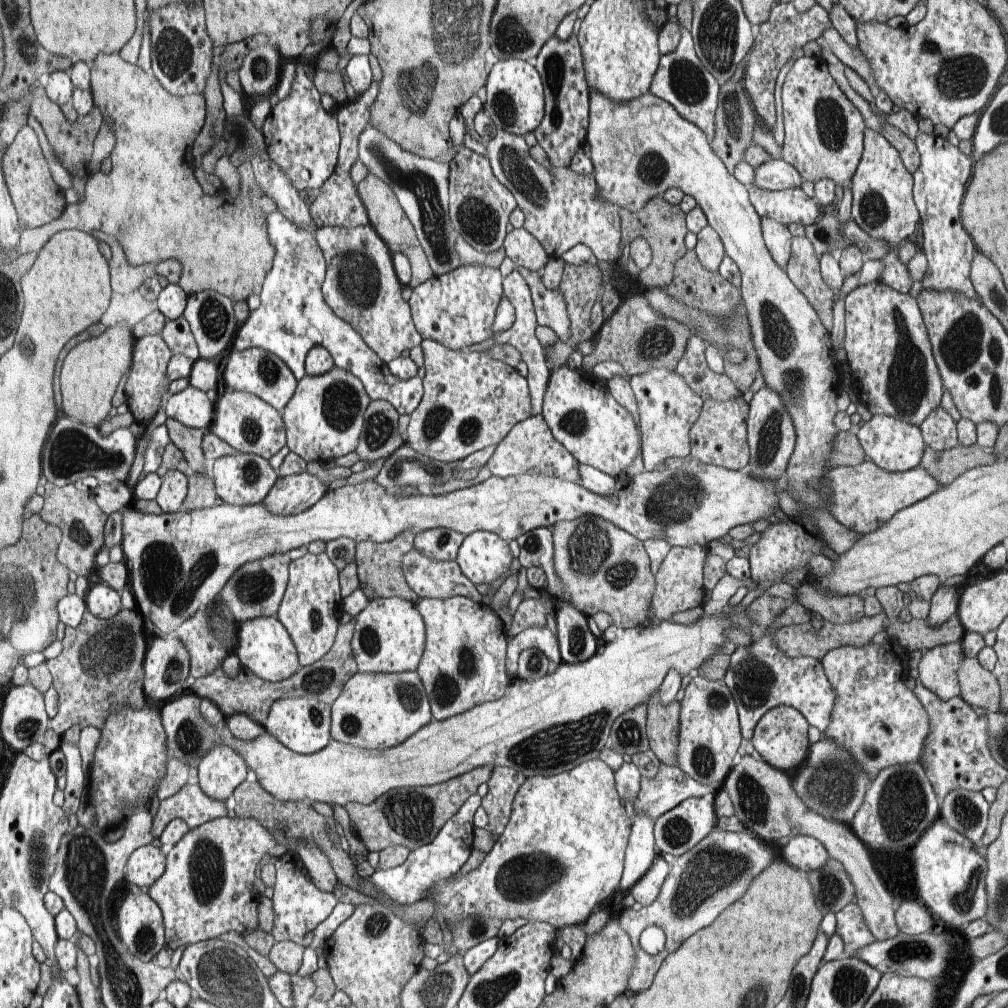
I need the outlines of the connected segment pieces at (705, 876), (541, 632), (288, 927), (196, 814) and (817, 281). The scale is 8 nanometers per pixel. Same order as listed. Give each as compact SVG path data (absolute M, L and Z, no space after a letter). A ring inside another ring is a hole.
M718 828L686 854L677 857L660 888L658 898L650 906L643 906L641 910L625 907L618 918L634 943L637 959L627 988L636 994L647 991L667 956L678 951L687 938L714 923L732 903L742 899L747 888L754 882L755 876L766 871L774 862L772 858L774 859L774 852L770 844L753 832L722 832ZM650 926L658 926L666 934L666 948L655 955L644 952L639 943L642 930Z
M526 628L512 638L512 644L508 651L508 676L512 676L512 678L518 676L519 656L529 648L540 650L548 657L548 660L556 662L556 664L563 663L559 643L550 629Z
M288 851L274 860L276 882L272 886L272 908L274 908L274 924L272 936L275 942L291 940L294 944L302 945L308 932L314 930L320 922L324 922L334 906L338 904L334 894L318 890L307 874L305 864L294 852Z
M184 785L172 796L159 800L152 813L150 832L159 838L164 827L174 819L186 821L190 829L227 815L226 801L214 800L200 785Z
M805 236L792 238L791 259L786 264L786 271L796 288L809 300L822 324L831 331L834 326L834 296L837 293L824 282L819 256Z

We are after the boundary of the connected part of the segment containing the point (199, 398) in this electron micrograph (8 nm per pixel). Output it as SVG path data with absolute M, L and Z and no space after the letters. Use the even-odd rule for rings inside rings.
M190 384L182 392L169 396L166 402L166 416L188 428L206 430L212 420L212 402L208 402L206 392Z

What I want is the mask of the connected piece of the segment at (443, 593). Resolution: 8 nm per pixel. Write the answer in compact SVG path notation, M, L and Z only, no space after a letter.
M416 548L402 556L402 572L408 586L420 599L447 599L455 596L471 598L482 603L475 583L468 580L458 561L432 560Z

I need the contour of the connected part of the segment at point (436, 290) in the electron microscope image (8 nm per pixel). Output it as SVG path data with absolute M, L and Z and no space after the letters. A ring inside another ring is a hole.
M464 264L427 283L409 289L415 324L424 339L432 339L450 349L461 349L493 338L499 304L503 298L503 276L498 268Z

